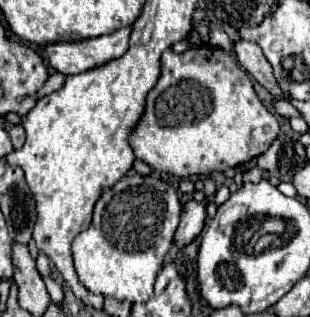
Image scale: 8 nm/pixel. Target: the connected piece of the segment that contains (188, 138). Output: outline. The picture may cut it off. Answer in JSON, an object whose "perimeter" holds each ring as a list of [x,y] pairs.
{"perimeter":[[[205,44],[201,48],[193,48],[183,54],[175,54],[173,50],[163,52],[161,76],[153,86],[153,90],[147,94],[145,112],[133,126],[129,144],[135,152],[135,158],[143,160],[153,170],[179,178],[189,178],[189,176],[205,176],[211,172],[223,172],[227,168],[235,168],[243,162],[249,162],[251,158],[263,154],[277,136],[279,136],[277,118],[261,104],[261,100],[253,90],[253,82],[249,80],[247,72],[241,70],[237,58],[231,52],[227,54],[219,48]]]}

